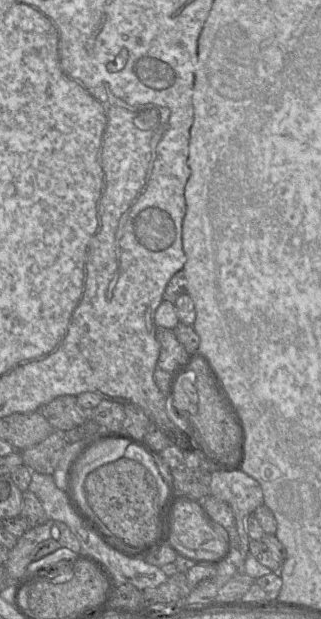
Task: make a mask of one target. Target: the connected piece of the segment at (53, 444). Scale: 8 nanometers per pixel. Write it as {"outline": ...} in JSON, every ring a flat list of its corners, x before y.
{"outline":[[53,430,42,442,21,451,23,464,32,472,53,475,67,444,64,432]]}

